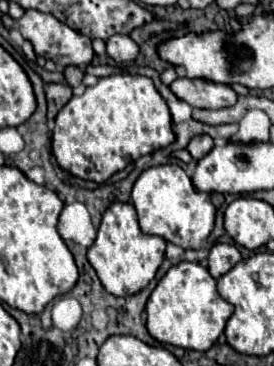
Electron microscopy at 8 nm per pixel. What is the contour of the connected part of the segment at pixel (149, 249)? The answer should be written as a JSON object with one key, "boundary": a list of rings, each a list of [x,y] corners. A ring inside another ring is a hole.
{"boundary":[[[115,202],[105,210],[97,240],[89,248],[87,258],[107,292],[111,292],[113,296],[131,296],[139,294],[155,278],[165,258],[165,246],[167,242],[161,236],[147,236],[141,232],[133,204]]]}

